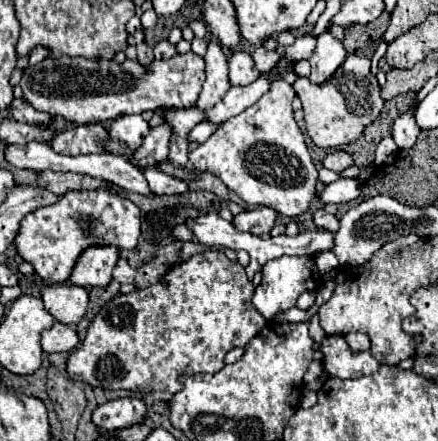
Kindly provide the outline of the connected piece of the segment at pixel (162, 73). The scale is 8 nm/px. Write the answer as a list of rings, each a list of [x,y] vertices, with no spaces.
[[[187,52],[187,54],[175,54],[169,60],[155,60],[149,68],[149,72],[135,60],[125,60],[121,66],[113,60],[97,60],[97,58],[45,58],[37,66],[29,66],[23,72],[23,78],[19,82],[23,90],[23,98],[41,112],[61,116],[65,120],[71,120],[75,124],[91,124],[91,122],[105,122],[115,120],[123,114],[141,114],[145,110],[157,110],[161,106],[169,108],[191,108],[197,102],[197,96],[201,92],[201,84],[205,82],[205,62],[201,56]]]

